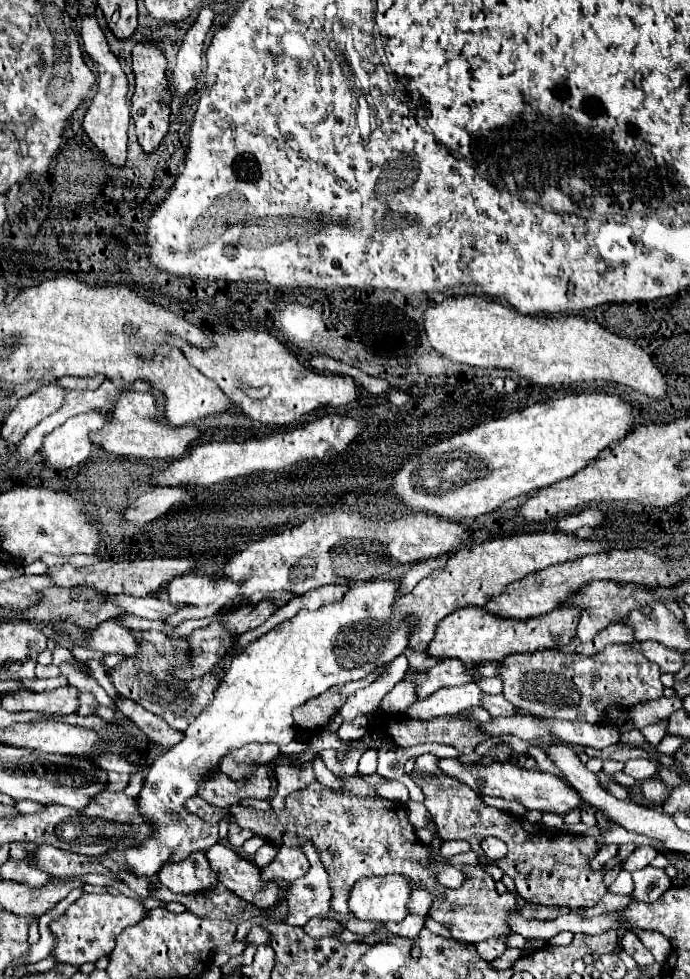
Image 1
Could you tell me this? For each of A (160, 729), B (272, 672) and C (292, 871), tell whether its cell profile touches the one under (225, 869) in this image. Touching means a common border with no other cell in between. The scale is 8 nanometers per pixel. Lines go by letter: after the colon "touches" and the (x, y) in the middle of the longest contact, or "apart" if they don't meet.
A: apart
B: touches (212, 846)
C: touches (261, 876)

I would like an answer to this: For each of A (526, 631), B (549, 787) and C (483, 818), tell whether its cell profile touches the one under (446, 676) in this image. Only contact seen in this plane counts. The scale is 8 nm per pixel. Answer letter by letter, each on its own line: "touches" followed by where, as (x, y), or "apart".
A: touches (454, 659)
B: apart
C: apart

